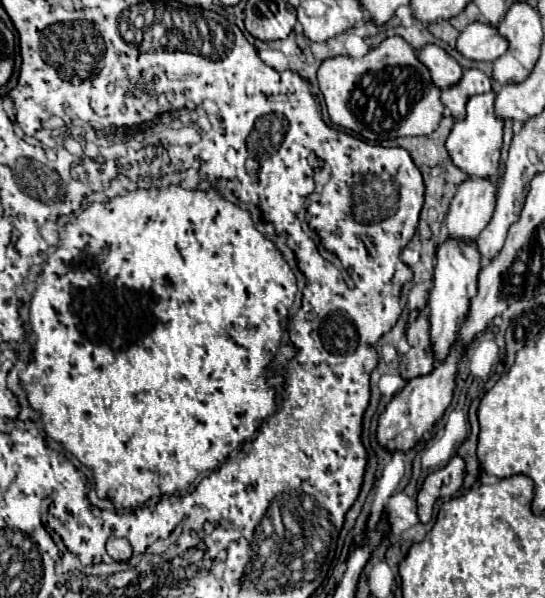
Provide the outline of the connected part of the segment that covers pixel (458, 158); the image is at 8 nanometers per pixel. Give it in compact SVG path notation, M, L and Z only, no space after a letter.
M494 89L488 93L482 93L482 95L470 97L466 103L466 117L454 123L452 133L446 141L446 149L448 149L454 165L472 177L494 177L498 173L504 119L496 117L494 99L496 99Z

